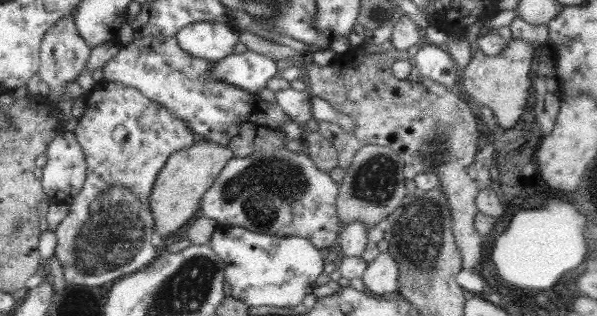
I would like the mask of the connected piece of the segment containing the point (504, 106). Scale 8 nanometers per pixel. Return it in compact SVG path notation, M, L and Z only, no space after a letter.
M513 38L506 49L494 56L486 55L479 48L473 53L467 66L461 69L460 90L468 92L476 102L491 109L496 118L498 131L512 128L528 104L528 90L534 81L535 65L532 63L532 56L535 44Z

